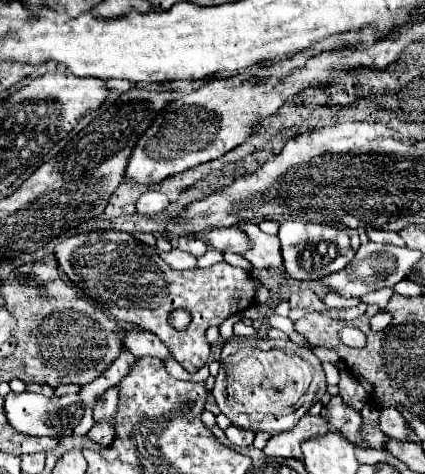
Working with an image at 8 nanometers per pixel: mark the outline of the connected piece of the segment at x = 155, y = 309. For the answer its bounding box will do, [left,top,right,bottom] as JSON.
[55,232,257,374]

